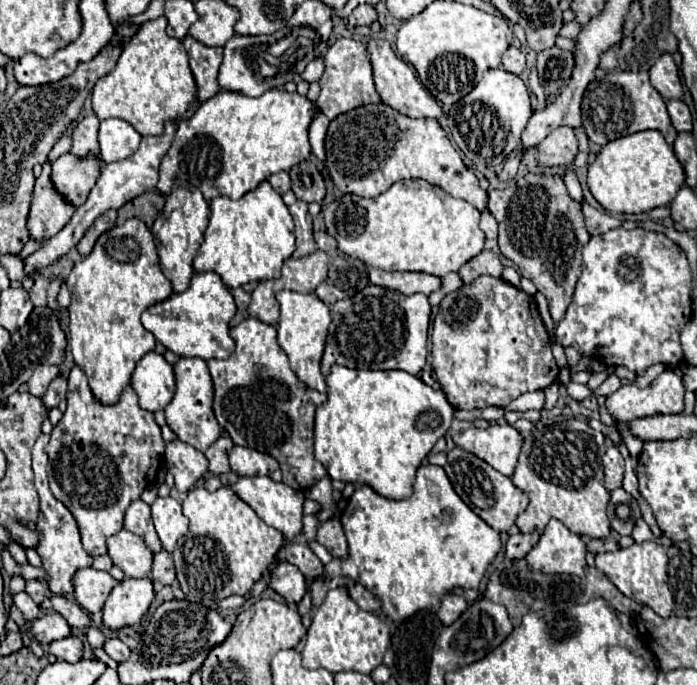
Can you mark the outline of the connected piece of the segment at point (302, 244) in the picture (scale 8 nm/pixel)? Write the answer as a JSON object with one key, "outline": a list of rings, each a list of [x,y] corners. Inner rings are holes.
{"outline":[[[297,200],[288,208],[295,225],[296,249],[292,258],[298,259],[318,249],[313,237],[313,220],[308,211],[308,204],[302,200]]]}

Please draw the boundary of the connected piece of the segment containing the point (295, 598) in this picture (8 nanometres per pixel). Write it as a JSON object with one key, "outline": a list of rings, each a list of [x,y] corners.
{"outline":[[[280,562],[272,574],[270,574],[270,584],[274,592],[278,592],[288,604],[298,604],[306,592],[306,582],[300,570],[288,562]]]}

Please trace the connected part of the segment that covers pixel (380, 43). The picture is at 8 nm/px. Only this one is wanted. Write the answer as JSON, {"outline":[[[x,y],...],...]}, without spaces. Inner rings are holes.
{"outline":[[[382,38],[370,40],[366,44],[366,50],[370,56],[374,84],[376,84],[380,98],[382,98],[382,104],[398,110],[400,114],[406,114],[408,118],[440,118],[442,116],[442,108],[438,106],[438,102],[422,86],[418,74],[414,70],[410,70],[410,66],[402,58],[396,58],[388,40],[382,40]]]}

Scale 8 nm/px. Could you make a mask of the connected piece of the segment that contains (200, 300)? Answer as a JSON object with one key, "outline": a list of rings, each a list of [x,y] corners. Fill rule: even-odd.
{"outline":[[[214,272],[206,274],[194,274],[190,280],[188,290],[182,294],[172,294],[170,298],[150,306],[148,310],[142,312],[142,326],[154,334],[154,338],[164,344],[168,350],[172,350],[178,356],[192,356],[192,358],[202,358],[202,360],[212,360],[212,358],[228,358],[234,352],[234,340],[228,334],[228,322],[236,314],[236,304],[230,294],[230,290],[222,284],[220,276]]]}

